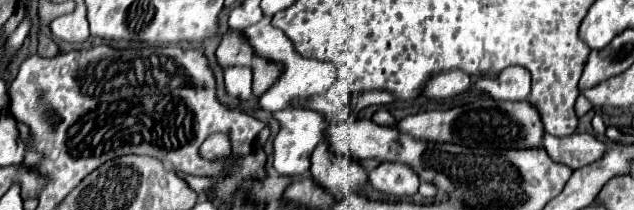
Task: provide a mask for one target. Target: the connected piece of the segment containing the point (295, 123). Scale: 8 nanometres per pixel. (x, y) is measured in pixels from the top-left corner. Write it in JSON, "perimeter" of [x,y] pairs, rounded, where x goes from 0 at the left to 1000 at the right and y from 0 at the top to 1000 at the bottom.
{"perimeter":[[[456,519],[456,529],[434,529],[431,557],[440,576],[443,614],[431,671],[431,795],[440,833],[478,833],[487,814],[487,748],[500,681],[509,662],[509,614],[516,576],[506,538],[484,529],[484,519]]]}

